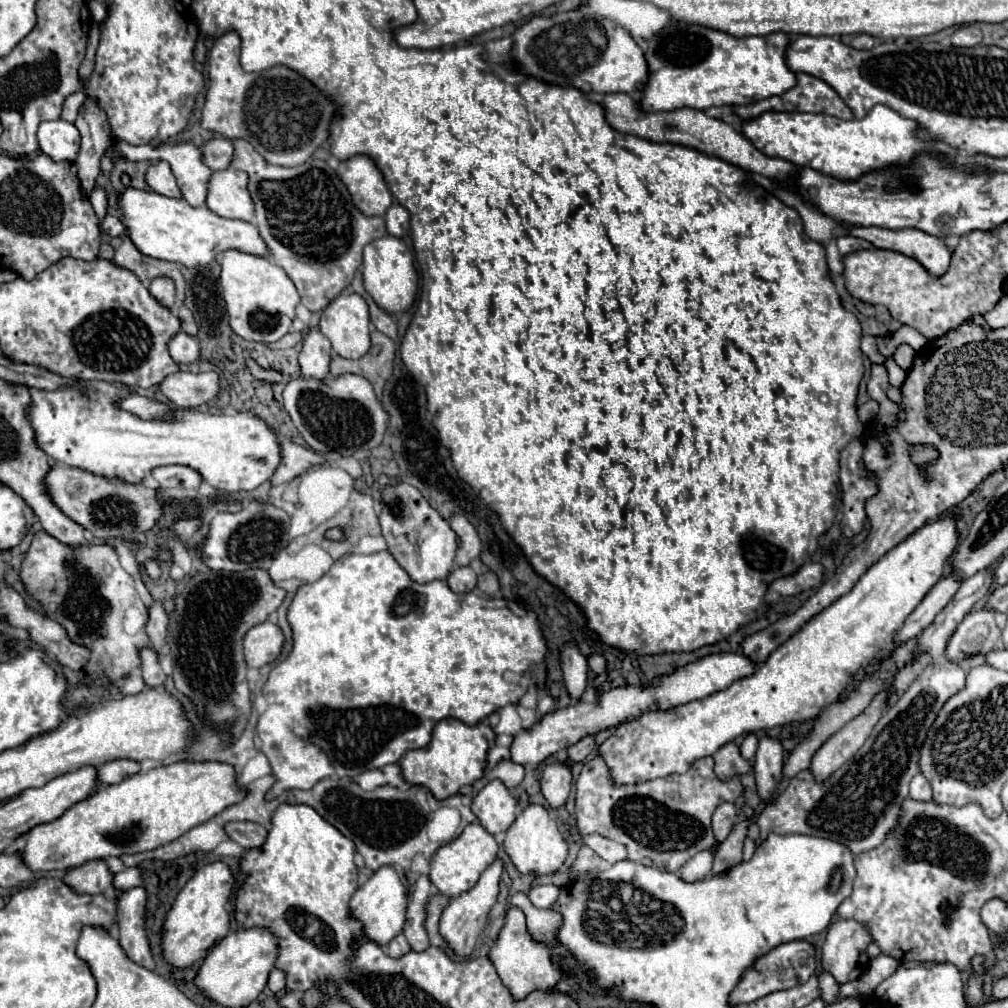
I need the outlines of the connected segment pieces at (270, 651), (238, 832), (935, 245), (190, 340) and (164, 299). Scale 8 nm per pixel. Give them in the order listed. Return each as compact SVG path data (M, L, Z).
M264 621L252 627L244 639L244 655L248 667L262 667L274 663L284 647L284 633L276 623Z
M232 821L232 823L226 823L224 829L226 829L228 837L244 849L260 847L268 835L266 827L262 827L258 823L250 823L250 821Z
M850 225L850 235L870 241L876 249L890 249L914 257L932 275L940 277L950 265L950 249L944 239L928 235L918 229L882 229L882 227L858 227Z
M178 333L178 335L170 341L168 349L170 349L172 359L174 359L178 365L192 365L192 363L200 361L200 357L202 357L198 339L194 339L194 337L186 335L186 333Z
M156 277L150 285L150 293L166 307L174 307L176 301L176 285L170 277Z

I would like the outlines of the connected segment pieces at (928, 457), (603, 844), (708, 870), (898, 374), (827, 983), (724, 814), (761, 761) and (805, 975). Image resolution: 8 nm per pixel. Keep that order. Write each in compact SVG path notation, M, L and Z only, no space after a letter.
M914 447L914 449L912 449L912 459L914 459L914 463L918 463L918 465L922 465L922 463L934 463L936 455L938 455L938 453L936 453L932 447Z
M586 835L584 841L586 841L586 845L588 845L594 853L598 853L598 855L600 855L604 861L608 861L608 863L618 863L618 861L626 859L626 849L624 849L620 843L614 843L614 841L610 841L610 839L606 839L606 837Z
M716 845L700 851L698 855L694 855L694 859L690 859L690 863L686 863L682 867L680 877L686 881L694 881L694 879L704 879L712 875L712 863L714 863L714 853L716 853Z
M890 357L886 359L886 365L890 367L890 385L892 385L892 387L900 387L900 385L904 383L904 379L906 379L906 371L900 369Z
M822 971L822 973L818 975L818 979L820 979L822 999L824 999L826 1003L838 1001L838 983L836 983L836 979L834 979L830 973L826 973L826 971Z
M722 803L720 807L716 807L716 811L712 815L712 831L714 831L714 837L718 843L726 839L726 835L734 827L734 821L736 821L734 803Z
M760 737L756 759L754 759L754 773L758 783L758 793L762 801L768 801L778 785L778 779L782 775L782 763L784 763L784 749L782 743L774 737Z
M790 941L790 943L778 945L770 953L760 957L754 963L754 967L750 967L742 975L738 987L730 995L730 1003L734 1003L734 1005L750 1003L750 1001L756 1001L760 997L766 997L774 991L792 989L796 985L806 983L814 973L816 973L816 947L812 943L808 943L808 941Z

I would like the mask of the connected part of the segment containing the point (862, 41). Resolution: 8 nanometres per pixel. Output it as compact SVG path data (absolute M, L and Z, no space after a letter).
M844 35L842 41L854 49L870 49L874 45L872 35Z

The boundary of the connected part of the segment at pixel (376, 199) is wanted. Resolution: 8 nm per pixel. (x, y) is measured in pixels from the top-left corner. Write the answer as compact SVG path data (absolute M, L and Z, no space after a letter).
M356 155L342 161L338 177L348 187L358 211L364 215L384 215L390 209L392 193L370 157Z

